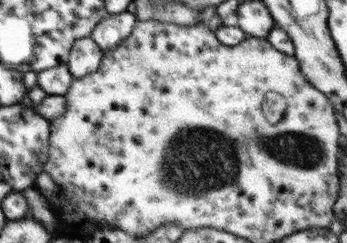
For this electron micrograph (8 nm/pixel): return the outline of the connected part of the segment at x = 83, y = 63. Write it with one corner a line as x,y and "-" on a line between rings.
89,36
79,38
70,48
70,57
67,62
69,72
74,79
89,76
101,67
102,48

